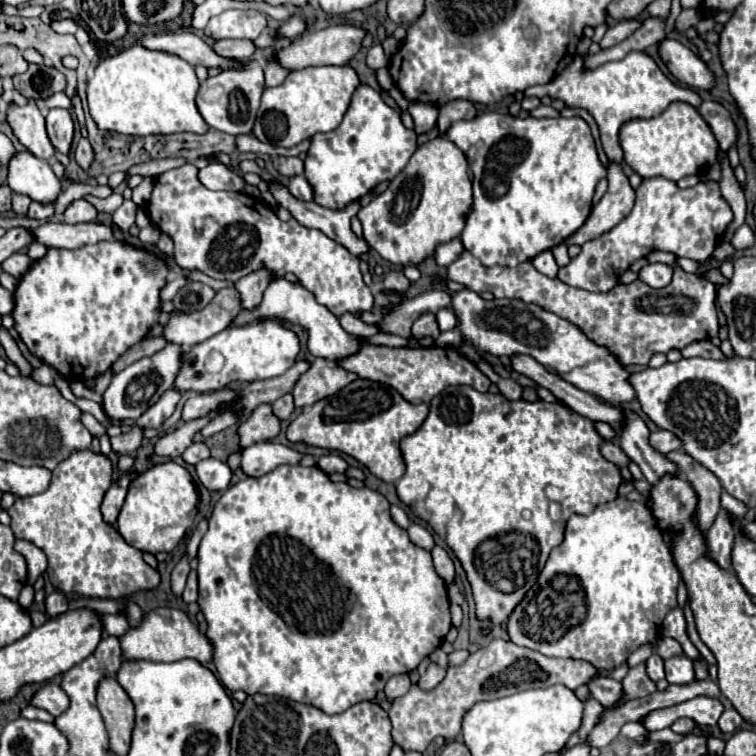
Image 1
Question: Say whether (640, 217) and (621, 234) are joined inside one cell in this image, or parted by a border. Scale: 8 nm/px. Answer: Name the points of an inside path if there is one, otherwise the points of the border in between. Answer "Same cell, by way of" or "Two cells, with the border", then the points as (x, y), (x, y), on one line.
Same cell, by way of (631, 227)

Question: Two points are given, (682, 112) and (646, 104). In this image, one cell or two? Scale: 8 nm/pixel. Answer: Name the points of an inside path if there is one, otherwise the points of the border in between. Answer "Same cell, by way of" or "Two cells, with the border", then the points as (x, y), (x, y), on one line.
Two cells, with the border (625, 164), (624, 152), (619, 138), (620, 129), (624, 123), (628, 123), (632, 119), (653, 119), (658, 117), (676, 101), (689, 103), (698, 110)

